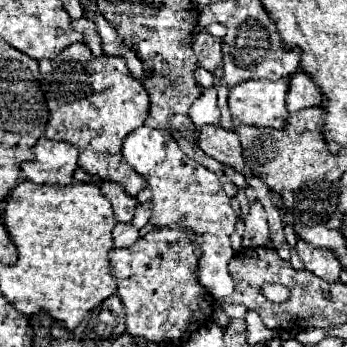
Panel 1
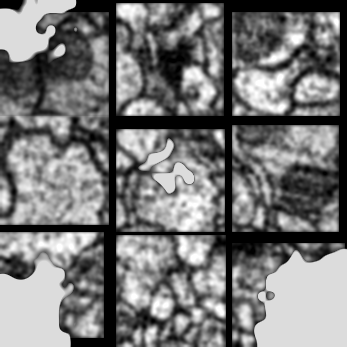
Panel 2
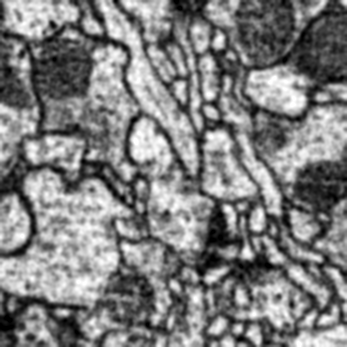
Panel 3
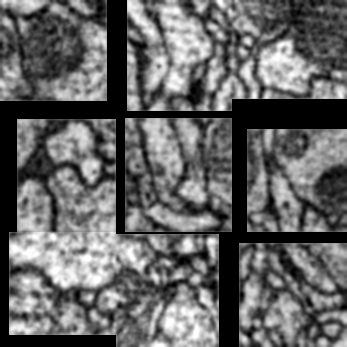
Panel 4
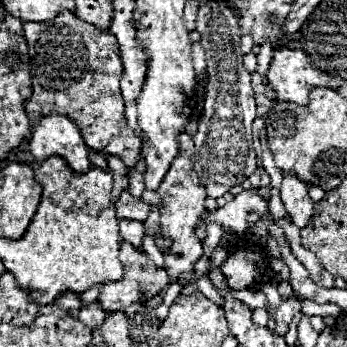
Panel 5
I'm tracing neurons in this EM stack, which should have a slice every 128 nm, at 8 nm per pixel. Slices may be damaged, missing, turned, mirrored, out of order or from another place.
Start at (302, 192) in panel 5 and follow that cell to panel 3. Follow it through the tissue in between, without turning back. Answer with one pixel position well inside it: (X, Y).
(306, 227)

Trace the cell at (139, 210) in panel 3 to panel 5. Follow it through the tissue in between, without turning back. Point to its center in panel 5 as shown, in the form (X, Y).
(137, 175)

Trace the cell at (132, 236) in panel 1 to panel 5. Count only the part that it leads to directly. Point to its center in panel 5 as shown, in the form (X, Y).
(128, 209)

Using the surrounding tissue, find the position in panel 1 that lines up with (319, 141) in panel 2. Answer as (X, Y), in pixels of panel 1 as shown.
(326, 146)

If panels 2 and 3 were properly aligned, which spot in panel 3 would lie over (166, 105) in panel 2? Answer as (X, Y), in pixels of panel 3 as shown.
(171, 127)

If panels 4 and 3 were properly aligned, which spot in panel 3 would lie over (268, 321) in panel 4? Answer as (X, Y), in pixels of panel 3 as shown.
(260, 309)

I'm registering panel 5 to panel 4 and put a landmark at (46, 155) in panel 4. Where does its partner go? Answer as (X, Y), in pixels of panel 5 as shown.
(29, 152)

